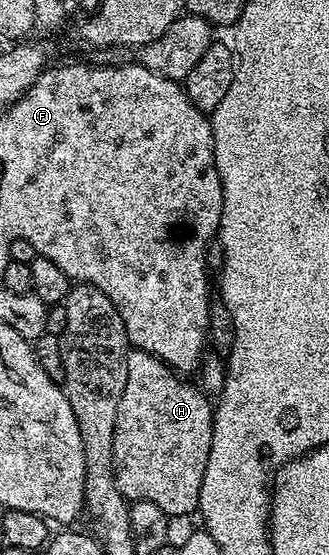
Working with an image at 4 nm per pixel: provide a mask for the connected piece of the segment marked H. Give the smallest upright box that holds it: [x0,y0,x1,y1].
[113,349,213,515]

